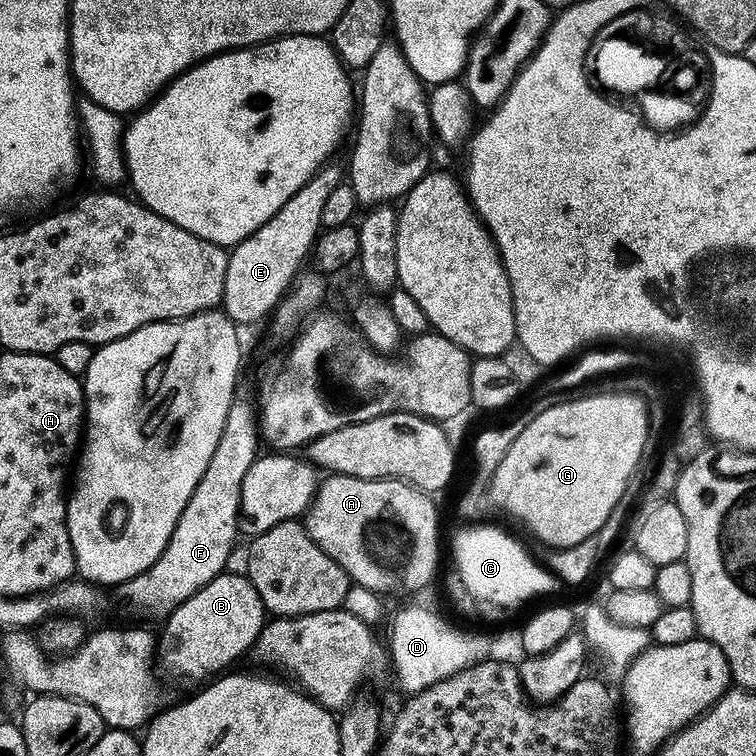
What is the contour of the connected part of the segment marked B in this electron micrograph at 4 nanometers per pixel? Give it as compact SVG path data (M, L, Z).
M225 570L206 582L163 621L164 633L158 636L158 664L166 675L176 680L207 681L231 669L235 665L232 663L255 644L266 623L264 603L247 575L232 571Z

